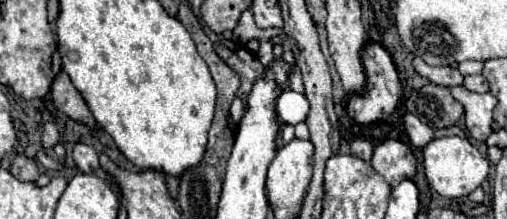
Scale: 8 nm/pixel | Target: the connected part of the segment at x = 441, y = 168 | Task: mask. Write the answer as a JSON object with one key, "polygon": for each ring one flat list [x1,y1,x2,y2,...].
{"polygon":[[440,137,432,139,424,149,424,171,430,187,442,197,464,199,486,181,490,161,466,137]]}

